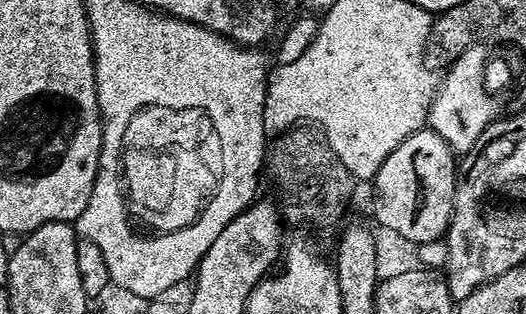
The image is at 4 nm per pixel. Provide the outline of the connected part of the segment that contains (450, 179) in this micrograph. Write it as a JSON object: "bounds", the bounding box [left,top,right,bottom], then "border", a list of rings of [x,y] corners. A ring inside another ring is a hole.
{"bounds":[373,126,457,245],"border":[[[424,126],[419,131],[405,138],[381,162],[381,170],[373,177],[375,184],[375,220],[374,223],[381,227],[389,227],[397,230],[402,237],[417,245],[442,240],[446,237],[447,230],[451,226],[451,214],[454,210],[455,185],[457,179],[457,154],[441,138],[441,134],[431,131],[430,127]]]}

